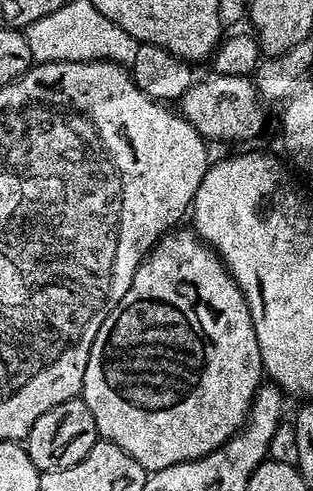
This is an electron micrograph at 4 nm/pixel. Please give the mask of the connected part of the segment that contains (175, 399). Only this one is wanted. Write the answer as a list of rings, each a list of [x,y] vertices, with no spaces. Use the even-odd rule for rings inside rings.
[[[175,228],[159,238],[158,245],[136,268],[132,284],[128,284],[128,292],[124,292],[120,304],[116,304],[116,308],[108,312],[108,320],[100,324],[100,332],[96,332],[96,340],[92,340],[92,352],[88,352],[88,368],[84,368],[84,384],[80,395],[82,402],[88,404],[88,412],[92,412],[92,420],[96,420],[99,435],[105,441],[116,444],[116,448],[128,452],[128,456],[132,456],[132,460],[136,460],[136,464],[140,464],[148,472],[163,470],[181,462],[191,462],[220,448],[246,425],[250,417],[250,405],[258,394],[258,387],[264,382],[260,344],[256,340],[256,328],[242,289],[236,284],[222,259],[193,229],[182,229]]]

